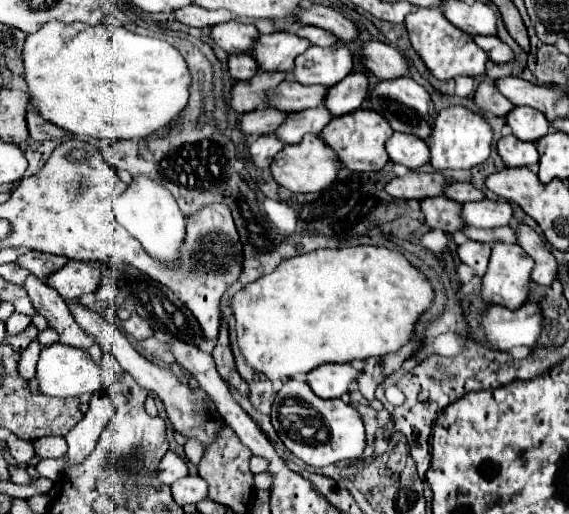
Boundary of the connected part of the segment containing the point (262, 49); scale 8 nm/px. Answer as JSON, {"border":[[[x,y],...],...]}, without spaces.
{"border":[[[279,31],[271,35],[261,35],[255,43],[253,57],[263,71],[281,71],[287,73],[293,69],[293,61],[297,55],[301,55],[305,49],[309,49],[309,41]]]}

